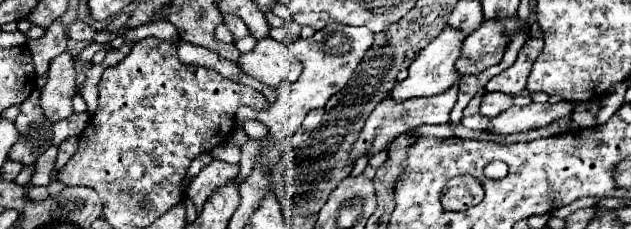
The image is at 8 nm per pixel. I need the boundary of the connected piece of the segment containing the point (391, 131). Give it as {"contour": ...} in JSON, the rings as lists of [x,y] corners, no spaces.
{"contour":[[[456,76],[456,84],[452,84],[452,88],[448,92],[442,92],[440,96],[430,96],[430,98],[412,98],[412,100],[404,100],[404,102],[396,102],[390,98],[390,94],[386,98],[382,98],[378,102],[378,106],[372,110],[372,114],[366,118],[364,128],[360,130],[356,142],[352,144],[352,152],[350,158],[356,160],[360,156],[368,156],[372,158],[374,154],[388,150],[392,140],[396,140],[396,136],[400,136],[402,132],[408,132],[420,124],[446,124],[450,118],[450,110],[456,104],[458,98],[458,84],[460,84],[462,76]]]}

